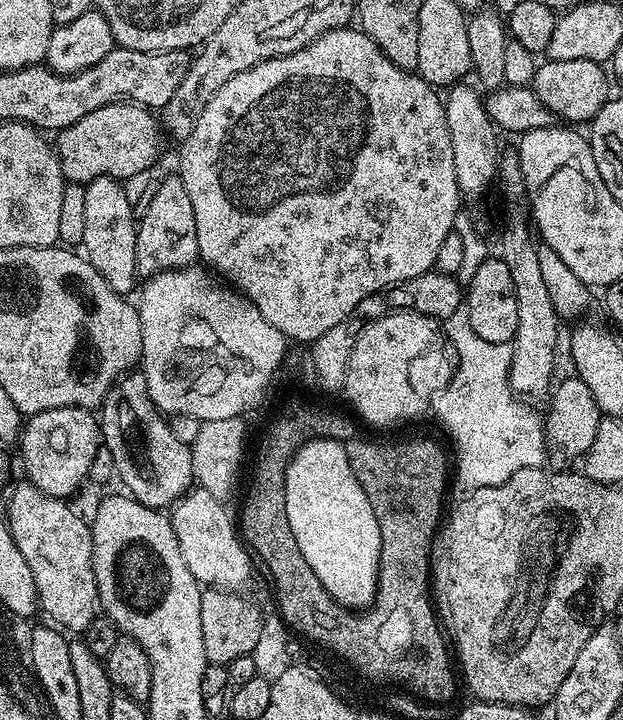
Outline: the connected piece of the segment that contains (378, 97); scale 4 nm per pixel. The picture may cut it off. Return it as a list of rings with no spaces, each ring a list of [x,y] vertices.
[[[356,26],[335,28],[294,54],[279,56],[242,74],[234,74],[234,78],[230,78],[230,82],[226,82],[226,86],[222,86],[210,102],[206,102],[206,110],[202,110],[198,122],[194,122],[194,130],[190,130],[179,148],[178,175],[182,186],[186,186],[186,194],[190,194],[190,206],[194,206],[199,259],[205,260],[203,263],[217,277],[225,276],[220,278],[258,306],[262,318],[266,318],[266,322],[270,322],[270,326],[274,326],[274,330],[281,332],[289,341],[311,342],[322,338],[326,330],[347,320],[357,311],[356,307],[375,292],[383,293],[393,284],[401,284],[410,278],[418,278],[418,274],[433,271],[438,250],[446,236],[453,232],[456,213],[462,208],[462,197],[454,174],[450,126],[446,126],[441,93],[415,71],[394,66],[379,46]]]

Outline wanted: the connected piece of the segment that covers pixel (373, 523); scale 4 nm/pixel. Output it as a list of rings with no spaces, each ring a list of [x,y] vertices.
[[[331,438],[312,439],[304,443],[303,446],[290,456],[288,461],[288,470],[283,471],[282,487],[286,494],[286,518],[290,518],[290,530],[294,530],[294,542],[298,542],[298,547],[302,550],[302,558],[306,558],[307,564],[310,565],[310,570],[314,570],[318,574],[318,579],[325,586],[326,590],[331,594],[339,604],[345,608],[353,610],[364,610],[371,605],[376,596],[376,583],[378,582],[379,574],[379,554],[380,554],[380,538],[378,530],[378,518],[374,518],[374,510],[370,506],[370,498],[366,498],[366,494],[362,490],[362,486],[358,486],[358,478],[356,471],[350,466],[348,461],[348,449],[342,443],[339,444]]]

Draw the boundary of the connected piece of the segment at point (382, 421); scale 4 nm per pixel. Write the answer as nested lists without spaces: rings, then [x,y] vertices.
[[[392,310],[387,313],[389,316],[380,316],[361,327],[358,338],[350,350],[350,362],[346,366],[346,382],[344,383],[343,395],[348,395],[350,403],[356,407],[356,412],[368,424],[376,428],[390,428],[404,422],[416,419],[421,412],[424,412],[425,404],[413,395],[409,383],[408,363],[412,359],[416,349],[427,338],[432,337],[438,331],[437,321],[430,316],[423,316],[411,310]]]

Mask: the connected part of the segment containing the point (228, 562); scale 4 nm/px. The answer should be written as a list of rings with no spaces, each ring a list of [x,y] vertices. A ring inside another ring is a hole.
[[[197,487],[189,491],[188,495],[171,509],[170,519],[174,534],[178,538],[178,546],[182,550],[182,558],[186,558],[190,574],[194,574],[201,586],[221,590],[244,590],[252,576],[254,560],[233,517],[232,520],[228,517],[224,507],[221,501],[215,500],[204,488]]]

